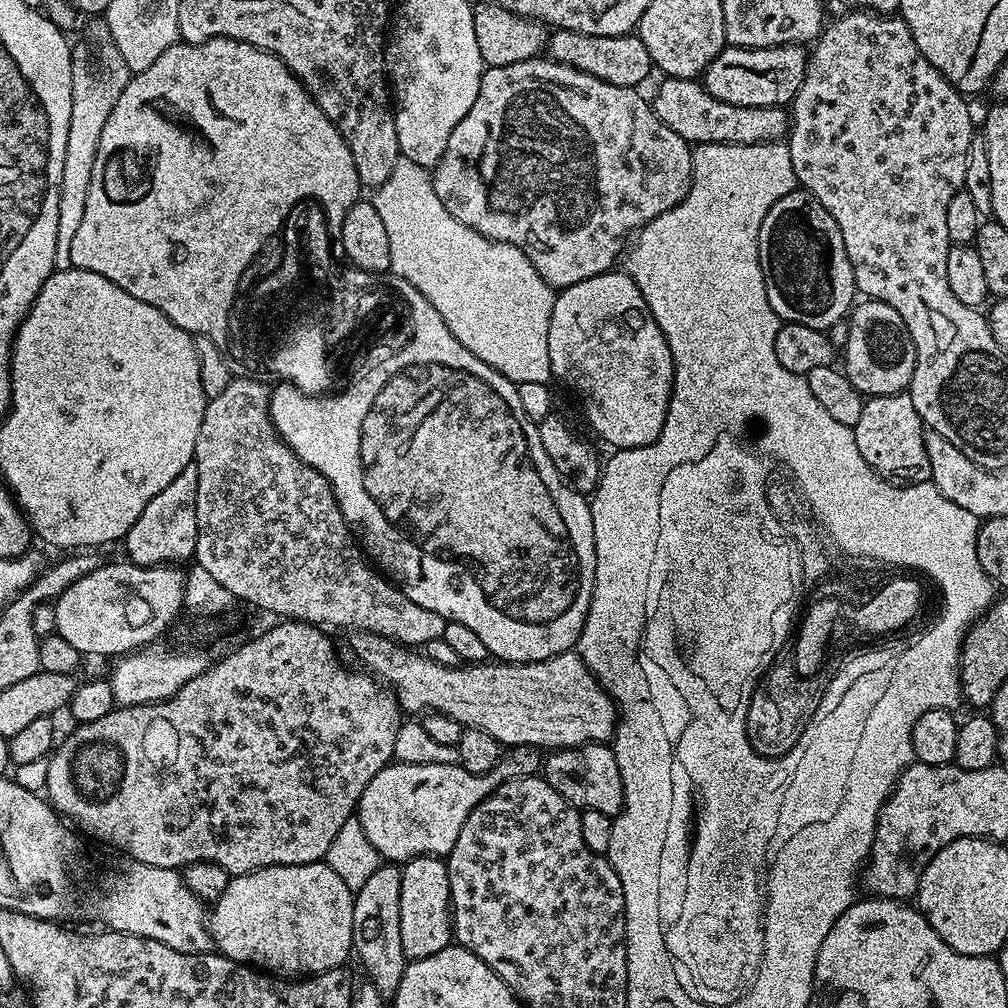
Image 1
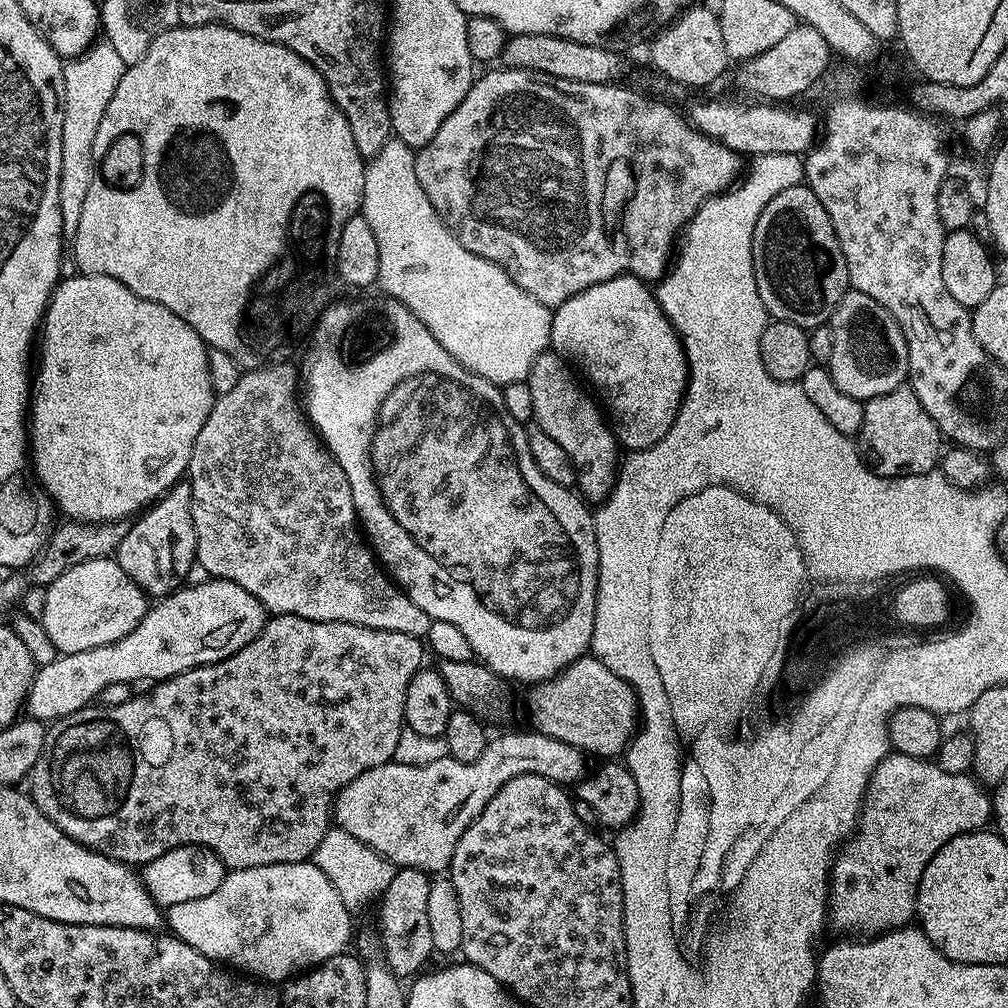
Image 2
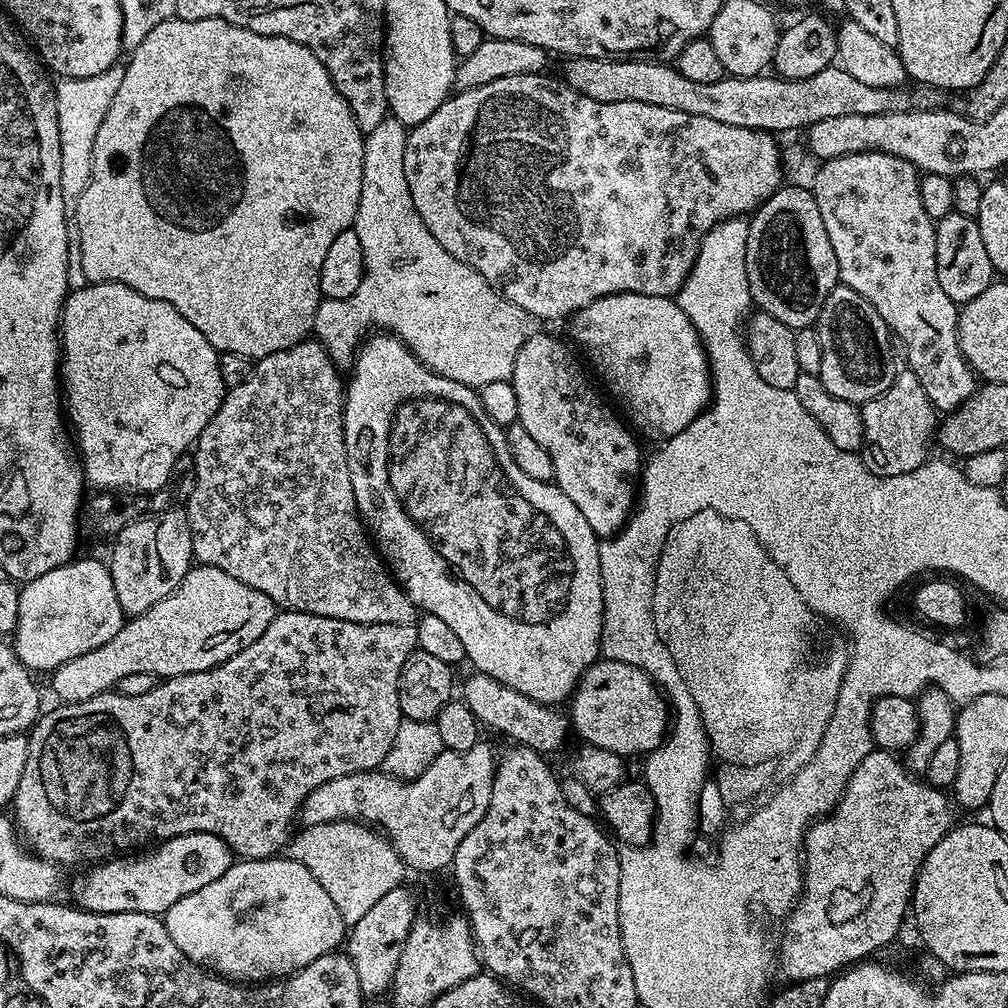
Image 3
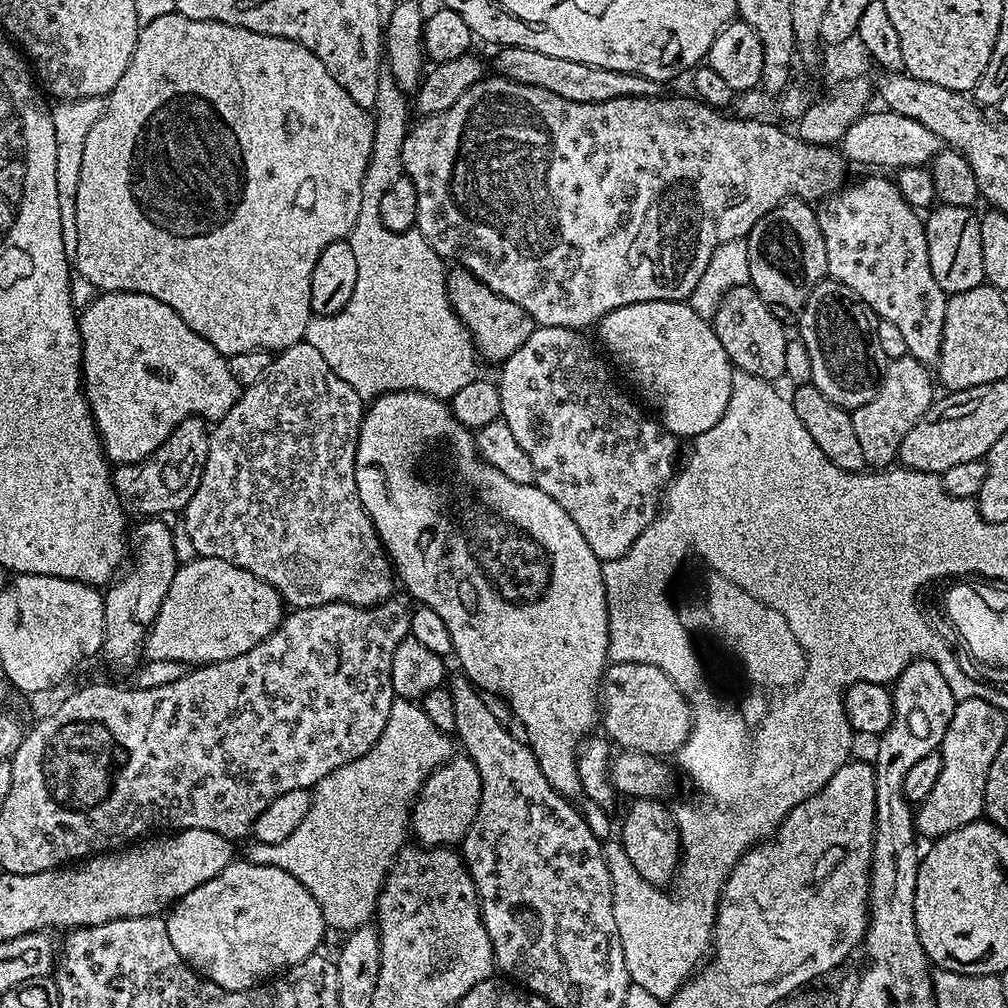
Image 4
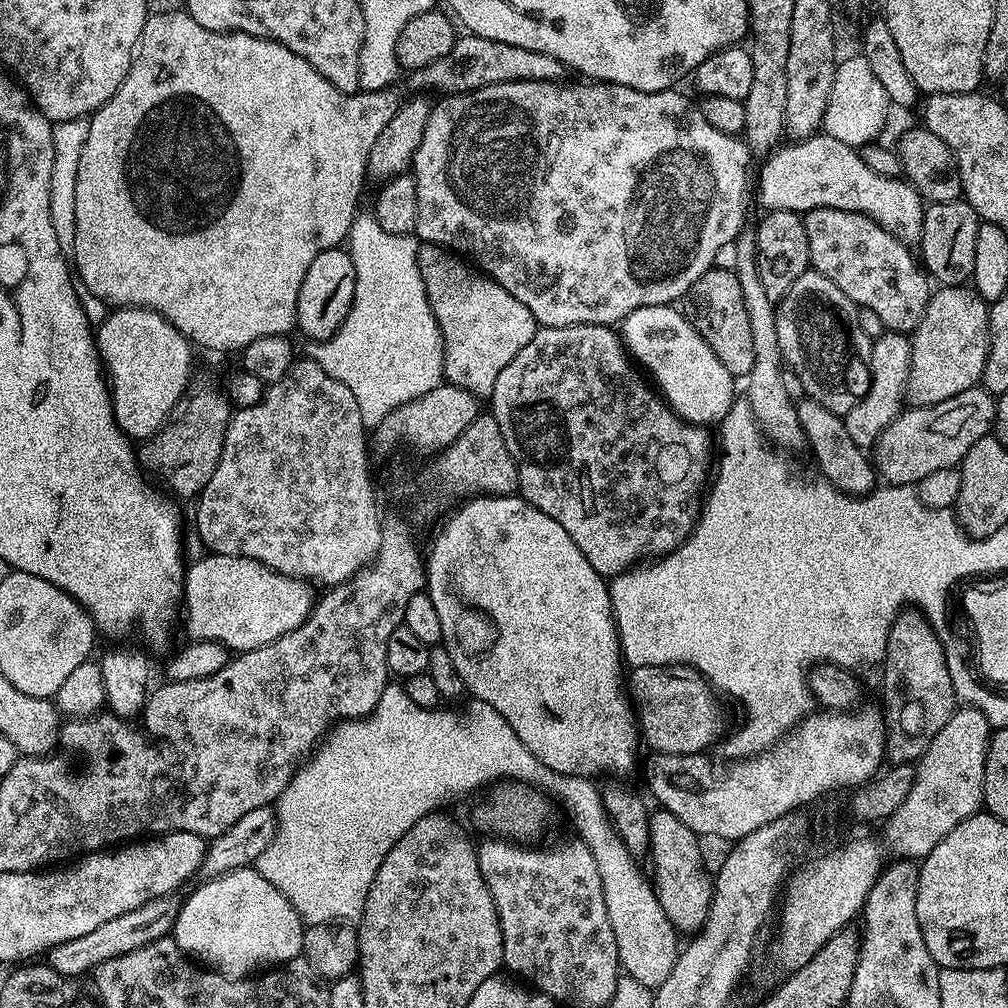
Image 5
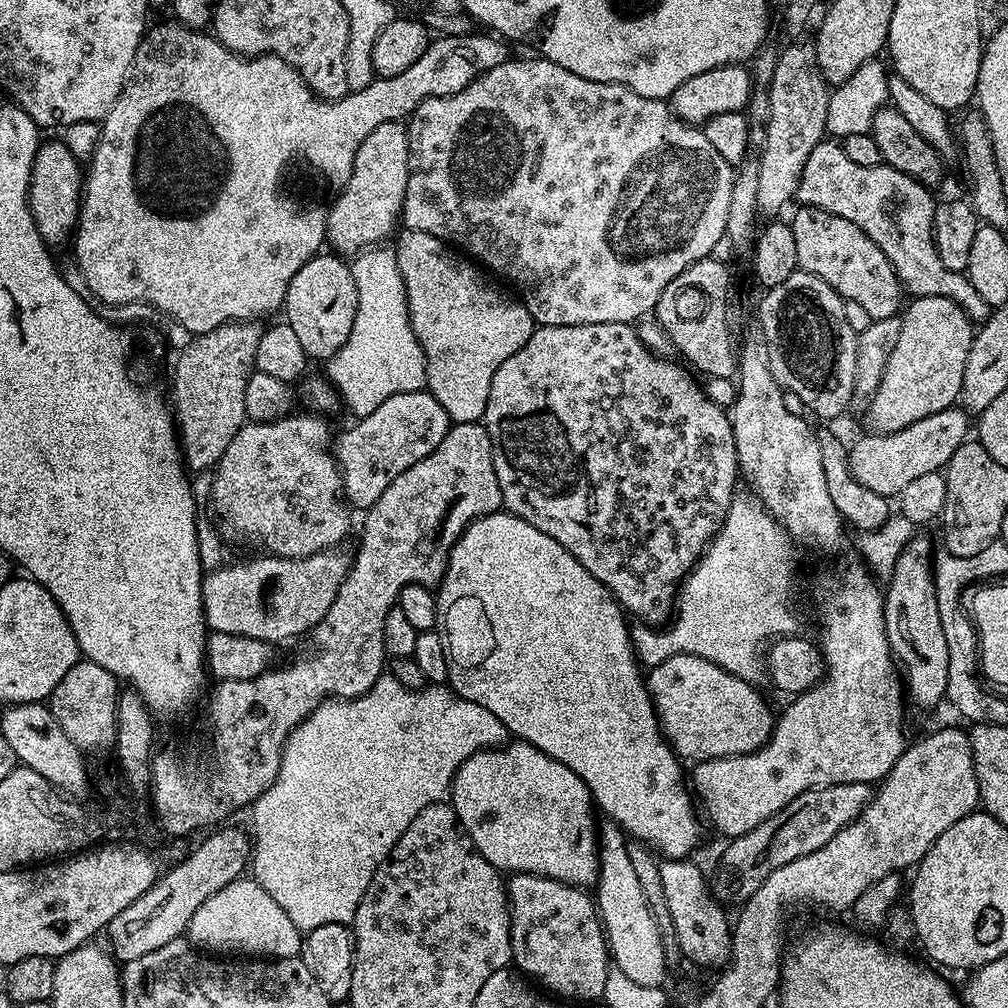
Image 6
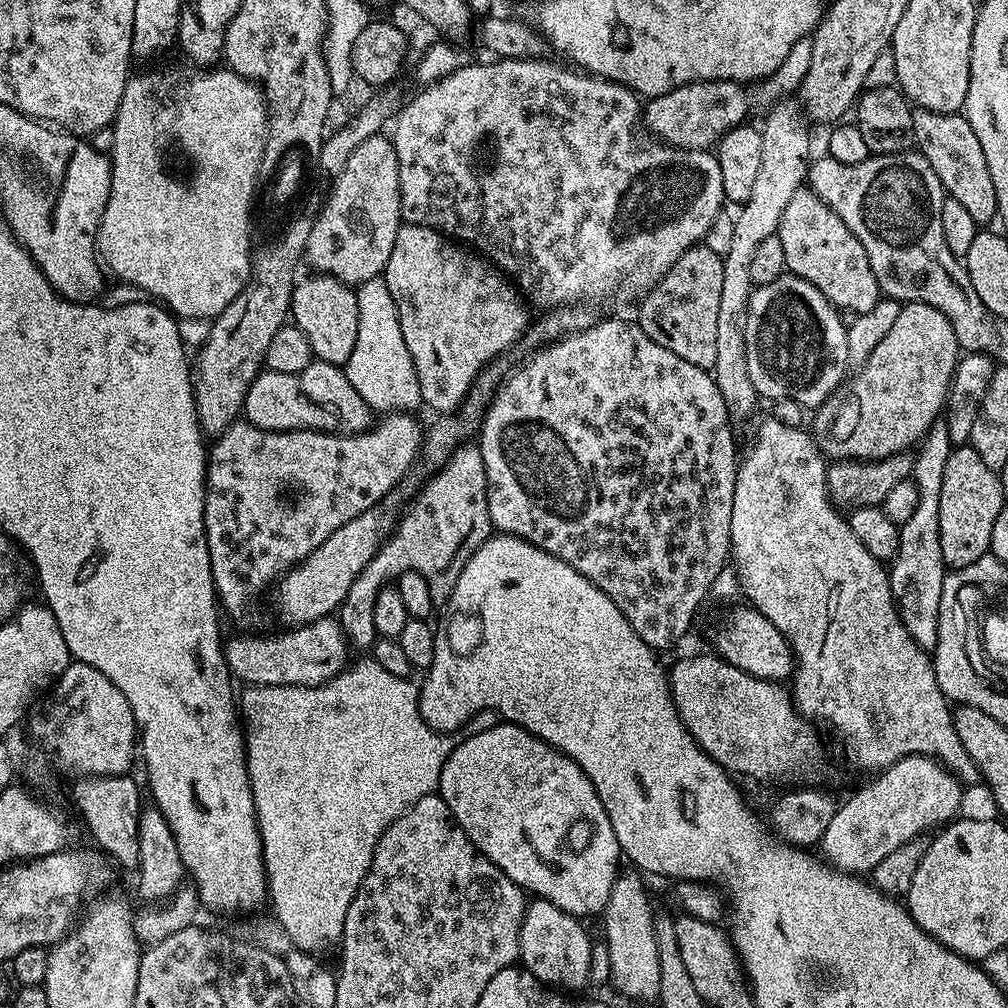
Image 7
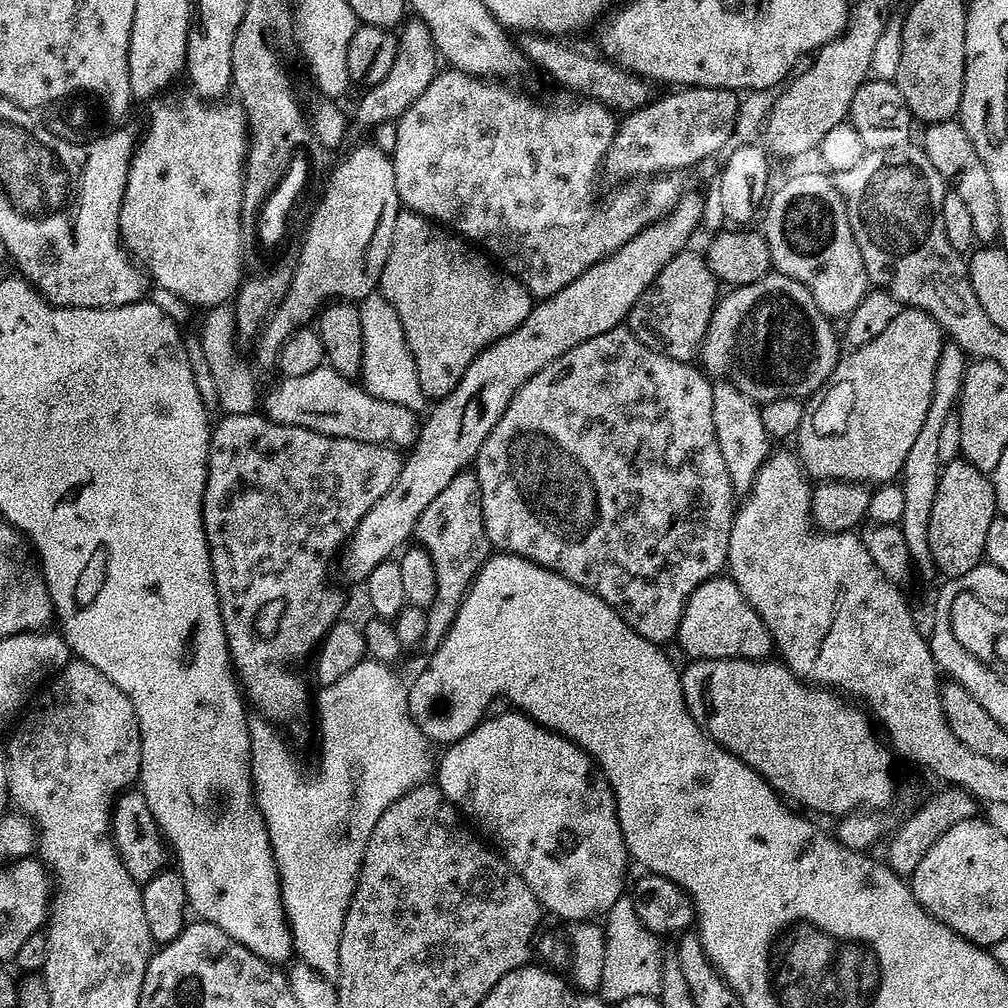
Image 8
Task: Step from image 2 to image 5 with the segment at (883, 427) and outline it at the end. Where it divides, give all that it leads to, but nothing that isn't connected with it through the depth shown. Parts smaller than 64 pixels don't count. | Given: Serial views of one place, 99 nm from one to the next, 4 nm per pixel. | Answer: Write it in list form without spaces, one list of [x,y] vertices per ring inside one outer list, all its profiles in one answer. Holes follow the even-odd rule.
[[[881,331],[880,337],[872,340],[872,381],[870,390],[866,393],[860,404],[854,406],[844,415],[844,425],[850,438],[860,448],[871,449],[876,440],[890,426],[902,411],[902,405],[906,400],[908,387],[908,375],[912,369],[912,342],[903,332]]]

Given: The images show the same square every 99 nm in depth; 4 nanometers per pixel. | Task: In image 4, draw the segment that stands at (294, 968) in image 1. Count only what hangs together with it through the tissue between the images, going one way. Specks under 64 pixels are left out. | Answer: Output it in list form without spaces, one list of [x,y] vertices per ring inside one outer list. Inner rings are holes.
[[[240,858],[233,863],[227,864],[218,875],[210,878],[210,882],[202,882],[202,886],[190,890],[190,894],[186,894],[181,900],[176,901],[172,905],[166,919],[170,942],[174,942],[174,950],[178,950],[178,954],[182,954],[184,961],[195,972],[199,972],[205,980],[209,980],[226,990],[234,990],[235,992],[241,992],[247,988],[255,988],[257,984],[267,982],[279,976],[280,973],[287,972],[289,968],[292,968],[298,962],[317,955],[319,948],[316,947],[323,942],[324,932],[326,933],[324,915],[318,906],[318,902],[314,902],[314,896],[310,894],[310,890],[306,890],[306,886],[302,886],[302,882],[298,882],[298,878],[286,874],[286,870],[282,870],[281,868],[266,866],[265,864],[252,864],[247,858]]]

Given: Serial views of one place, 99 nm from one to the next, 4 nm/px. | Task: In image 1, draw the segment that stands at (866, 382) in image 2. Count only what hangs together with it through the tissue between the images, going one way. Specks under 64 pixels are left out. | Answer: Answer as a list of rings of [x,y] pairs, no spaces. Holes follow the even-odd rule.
[[[864,298],[853,307],[847,320],[849,322],[849,337],[842,349],[844,375],[850,378],[850,382],[854,382],[854,386],[865,397],[885,396],[905,391],[914,374],[916,351],[914,342],[910,338],[910,330],[906,330],[906,322],[902,322],[902,314],[898,314],[898,310],[894,310],[894,306],[886,306],[886,302]]]

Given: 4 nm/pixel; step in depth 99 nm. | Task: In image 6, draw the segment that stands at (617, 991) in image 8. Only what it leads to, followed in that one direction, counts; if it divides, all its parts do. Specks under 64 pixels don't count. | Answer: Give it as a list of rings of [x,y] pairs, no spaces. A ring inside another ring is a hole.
[[[605,819],[598,828],[598,843],[600,871],[594,885],[594,899],[608,941],[611,963],[633,982],[652,986],[652,952],[664,952],[662,938],[652,936],[652,927],[658,930],[658,926],[654,914],[650,914],[650,906],[646,906],[646,894],[642,894],[642,886],[638,886],[634,866],[630,866],[626,833],[620,825]]]

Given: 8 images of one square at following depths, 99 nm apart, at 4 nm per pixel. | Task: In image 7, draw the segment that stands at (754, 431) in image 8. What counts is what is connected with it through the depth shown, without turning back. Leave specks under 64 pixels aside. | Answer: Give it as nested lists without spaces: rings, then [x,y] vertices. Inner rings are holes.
[[[795,99],[792,100],[778,101],[777,104],[769,110],[768,117],[765,118],[764,124],[762,123],[762,131],[760,133],[760,137],[762,138],[762,162],[758,165],[758,179],[754,182],[754,191],[750,194],[750,198],[739,209],[740,217],[738,217],[732,224],[732,237],[728,240],[728,252],[725,251],[723,253],[724,269],[722,270],[722,299],[718,301],[718,358],[714,358],[714,366],[710,371],[712,375],[716,377],[718,390],[722,390],[722,402],[726,404],[726,410],[728,411],[729,417],[736,422],[746,419],[747,416],[755,410],[756,403],[758,403],[758,397],[754,390],[754,382],[750,382],[750,374],[746,370],[746,350],[744,349],[744,315],[748,313],[748,299],[751,298],[754,287],[752,283],[752,259],[754,258],[754,250],[758,250],[759,243],[763,242],[764,239],[777,235],[780,219],[782,218],[782,210],[786,210],[786,202],[790,202],[790,198],[792,198],[796,192],[801,191],[810,167],[808,161],[808,127],[810,127],[810,124],[806,119],[805,113],[802,111],[801,105],[797,103]]]

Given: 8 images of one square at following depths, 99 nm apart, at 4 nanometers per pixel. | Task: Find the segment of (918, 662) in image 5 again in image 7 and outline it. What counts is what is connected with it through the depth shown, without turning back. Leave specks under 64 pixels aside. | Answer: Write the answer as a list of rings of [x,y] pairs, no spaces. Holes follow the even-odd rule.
[[[938,418],[932,429],[920,441],[912,461],[910,479],[916,484],[917,506],[914,514],[900,525],[898,554],[890,562],[888,581],[892,583],[892,596],[900,617],[914,642],[925,650],[935,649],[938,642],[938,614],[942,602],[942,586],[946,565],[942,558],[942,542],[938,542],[938,498],[942,498],[942,478],[946,470],[946,458],[954,445],[948,440],[948,425]]]

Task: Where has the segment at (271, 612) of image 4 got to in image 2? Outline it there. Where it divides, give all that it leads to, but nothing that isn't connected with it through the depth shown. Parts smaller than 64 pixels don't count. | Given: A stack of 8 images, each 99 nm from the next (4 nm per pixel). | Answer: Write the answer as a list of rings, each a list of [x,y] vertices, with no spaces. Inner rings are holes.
[[[215,578],[191,584],[157,599],[126,638],[90,650],[65,652],[57,655],[54,662],[39,665],[28,691],[27,715],[45,722],[60,720],[89,707],[106,686],[114,683],[132,686],[136,680],[163,682],[191,668],[225,660],[263,630],[266,610],[242,586]]]

